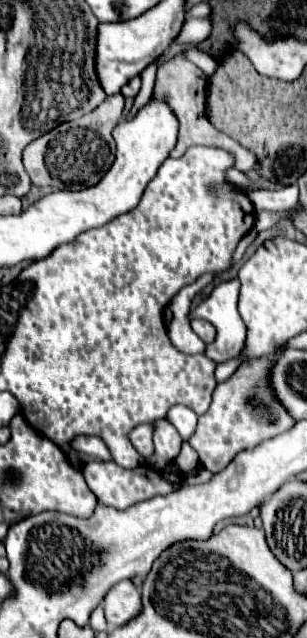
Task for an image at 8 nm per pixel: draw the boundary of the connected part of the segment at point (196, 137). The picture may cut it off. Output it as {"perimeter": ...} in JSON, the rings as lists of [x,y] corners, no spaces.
{"perimeter":[[[175,55],[171,61],[163,63],[157,69],[157,79],[155,79],[155,87],[153,87],[153,99],[157,101],[165,101],[171,111],[175,113],[175,117],[179,119],[179,137],[177,137],[177,145],[171,151],[171,157],[181,157],[185,155],[185,151],[193,145],[205,145],[205,147],[217,147],[217,149],[225,149],[233,155],[233,167],[239,169],[241,173],[247,173],[255,167],[255,157],[241,147],[239,143],[235,143],[231,137],[227,137],[225,133],[217,131],[209,119],[207,119],[207,111],[205,111],[205,91],[207,91],[207,77],[205,73],[201,73],[195,65],[191,65],[187,59],[183,59],[181,55]]]}

